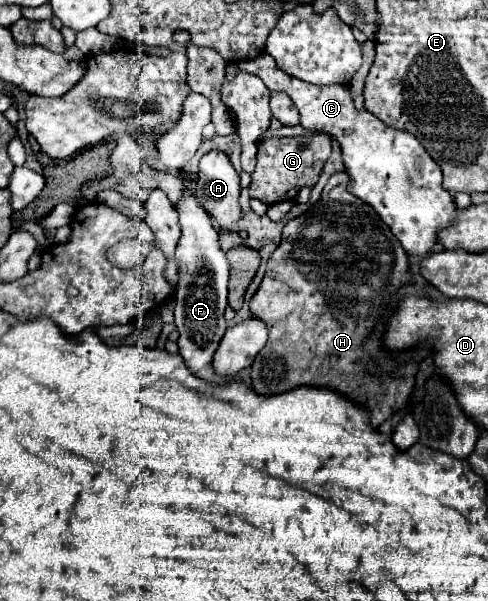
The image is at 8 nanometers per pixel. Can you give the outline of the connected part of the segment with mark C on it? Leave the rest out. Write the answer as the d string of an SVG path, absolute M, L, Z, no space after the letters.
M260 53L256 61L238 61L236 67L258 75L270 91L286 93L300 111L300 125L312 131L324 131L338 139L342 161L350 175L350 193L372 205L380 219L390 227L408 255L426 255L438 243L438 231L456 221L458 207L450 191L442 187L442 171L438 163L408 131L396 131L370 111L356 111L346 85L310 85L296 77L288 77L276 67L268 53Z

